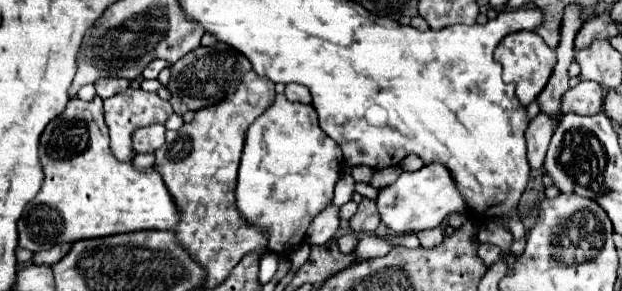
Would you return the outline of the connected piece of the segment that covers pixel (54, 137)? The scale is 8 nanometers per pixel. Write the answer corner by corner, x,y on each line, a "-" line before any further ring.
95,95
93,101
71,99
67,103
67,109
59,117
49,121
49,125
41,133
41,165
45,171
45,183
37,197
25,207
17,223
19,247
33,253
51,249
57,243
73,243
79,239
107,237
143,229
171,231
179,219
175,203
157,171
139,171
131,163
119,163
111,155
107,123
103,119
103,99
99,95

